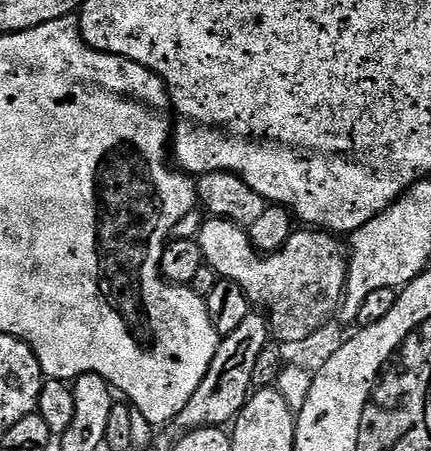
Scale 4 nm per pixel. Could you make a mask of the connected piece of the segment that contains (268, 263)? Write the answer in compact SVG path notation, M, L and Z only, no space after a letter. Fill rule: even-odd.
M211 216L206 219L197 241L203 253L204 263L214 268L220 279L235 281L247 294L251 304L256 307L264 306L259 308L269 315L269 325L276 341L284 345L298 346L338 315L347 284L349 258L346 249L344 248L344 252L340 244L342 241L328 231L318 231L314 228L297 230L277 252L264 256L253 248L244 227Z

